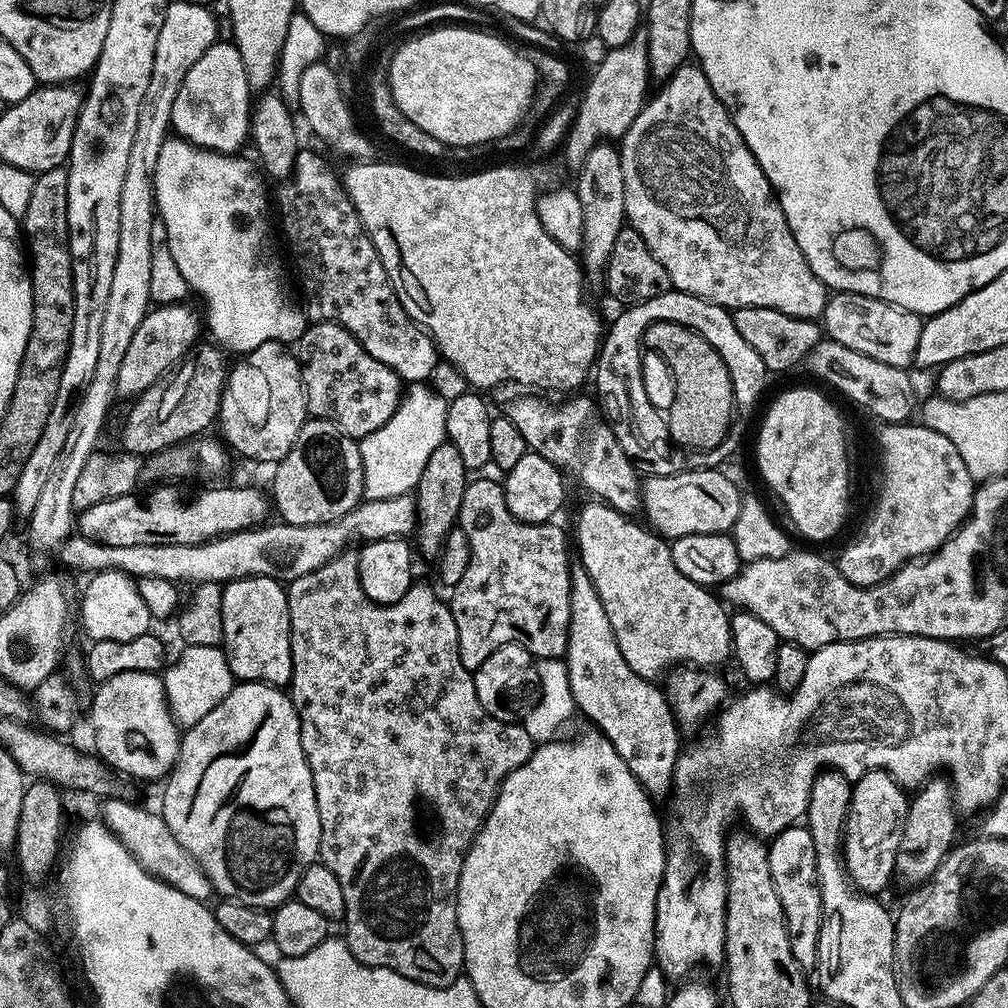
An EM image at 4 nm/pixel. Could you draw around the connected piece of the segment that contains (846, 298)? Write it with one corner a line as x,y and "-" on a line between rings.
833,291
822,317
827,339
836,340
842,346
858,350
858,354
866,354
878,362
886,362
888,366
905,370
913,367
921,327
922,320
917,313
907,312
897,304
876,300
873,296
859,296
856,292

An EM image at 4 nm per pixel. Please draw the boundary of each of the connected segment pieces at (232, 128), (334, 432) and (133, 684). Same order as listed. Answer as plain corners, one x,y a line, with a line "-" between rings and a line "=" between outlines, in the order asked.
227,43
212,44
210,50
190,66
178,90
178,98
174,98
171,131
198,148
232,154
240,150
250,136
250,85
242,54
235,43
=
309,418
305,420
294,446
275,465
276,473
272,476
271,499
274,508
280,511
279,519
294,526
314,526
315,524
334,523
357,504
365,499
364,467
359,443
345,434
334,422
=
123,672
99,685
92,700
95,755
117,773
163,781
180,756
181,729
168,708
164,681
154,672

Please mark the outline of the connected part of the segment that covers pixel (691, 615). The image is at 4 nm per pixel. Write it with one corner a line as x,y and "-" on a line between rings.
592,503
596,504
586,505
576,516
574,548
580,551
579,567
590,574
590,582
594,582
598,598
602,598
602,606
606,606
606,618
610,618
614,638
618,642
618,650
622,650
622,658
626,658
626,666
644,680
656,682
673,666
699,666
708,670
716,666
712,664
724,664
727,660
729,663
732,656
732,635
728,625
730,612
721,597
705,585
686,578
686,574
674,566
667,539
661,538
643,523
635,524
632,518
611,504

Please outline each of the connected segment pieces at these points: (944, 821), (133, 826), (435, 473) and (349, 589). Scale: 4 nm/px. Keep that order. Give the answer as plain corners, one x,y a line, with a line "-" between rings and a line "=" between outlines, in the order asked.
929,778
911,797
906,826
902,830
902,842
898,846
895,875
901,876
906,883
912,884
911,886
919,886
930,879
958,840
958,813
954,807
952,785
947,779
936,779
940,778
=
108,798
103,801
104,804
98,812
99,819
117,836
122,842
122,846
126,846
126,850
130,850
130,854
134,854
134,858
142,867
147,870
151,876
156,876
160,880
165,880
170,886
174,886
176,890
182,890
182,894
186,894
195,900
211,901
214,896
214,889
210,878
202,870
202,866
194,857
188,853
186,846
182,846
182,842
178,842
178,838
174,836
174,830
170,830
170,826
166,826
163,815
159,811
151,812
148,808
139,808
136,804
131,804
125,798
=
450,442
439,444
422,472
422,478
414,489
418,519
414,531
414,539
420,543
424,552
429,552
432,558
439,557
444,540
452,531
460,515
464,490
468,484
468,469
462,462
462,456
=
341,554
326,562
320,569
287,585
292,627
290,695
292,705
300,713
302,750
310,766
314,798
320,815
319,859
330,866
330,870
334,870
338,877
338,882
342,882
342,898
346,898
343,935
348,941
348,949
352,951
354,958
358,958
360,964
371,968
389,968
392,972
431,988
449,988
454,981
461,979
464,972
464,943
456,909
458,882
464,859
494,806
502,782
532,757
534,741
524,729
523,723
512,724
508,720
494,718
482,706
482,702
478,702
472,672
460,661
458,626
452,617
452,609
445,601
443,604
436,597
436,592
430,585
413,583
397,604
375,604
360,585
359,559
347,560
346,557
347,555

